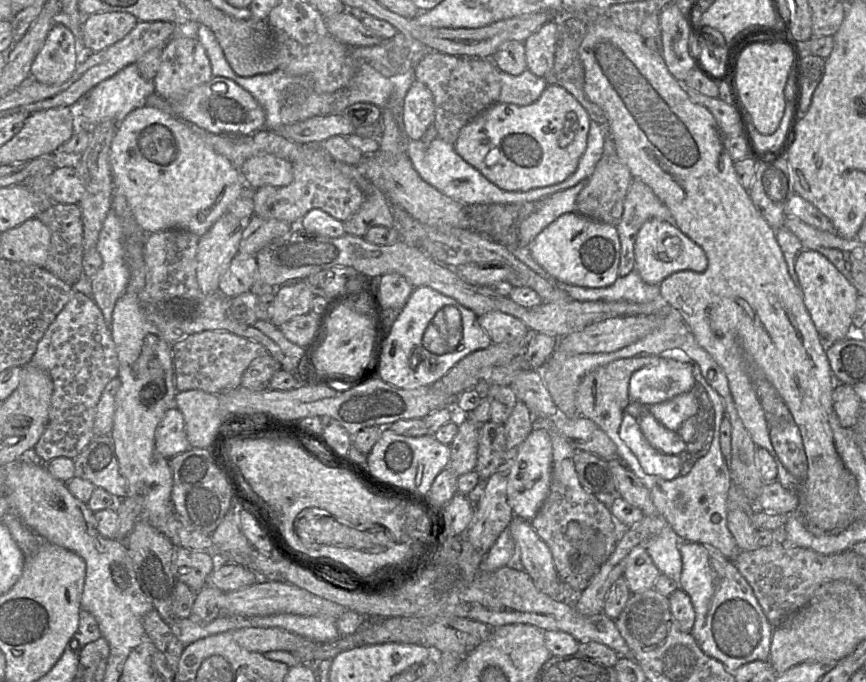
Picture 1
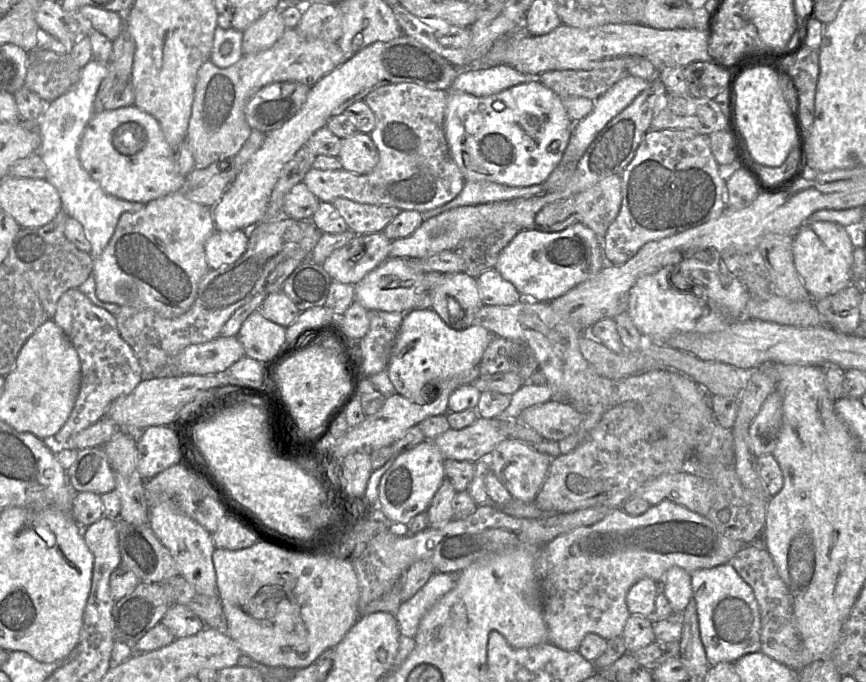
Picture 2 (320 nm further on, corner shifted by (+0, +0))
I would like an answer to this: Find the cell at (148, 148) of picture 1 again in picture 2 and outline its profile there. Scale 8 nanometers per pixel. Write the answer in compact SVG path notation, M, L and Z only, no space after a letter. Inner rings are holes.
M135 105L121 107L115 110L102 109L98 113L94 114L89 120L82 134L78 149L78 155L82 167L100 185L103 191L121 200L148 204L149 202L166 196L168 194L183 191L186 186L186 177L181 175L176 163L176 150L173 149L165 140L164 134L158 121L153 116L141 110Z

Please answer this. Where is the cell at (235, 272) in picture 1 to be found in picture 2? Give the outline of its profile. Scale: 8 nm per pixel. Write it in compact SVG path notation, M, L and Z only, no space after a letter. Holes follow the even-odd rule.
M215 230L205 242L208 266L217 270L236 262L247 250L249 232L243 230Z

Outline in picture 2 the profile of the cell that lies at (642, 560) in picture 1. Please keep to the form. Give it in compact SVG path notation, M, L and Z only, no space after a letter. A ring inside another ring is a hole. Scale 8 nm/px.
M642 578L628 591L626 603L630 614L653 618L655 600L661 585L651 578Z

